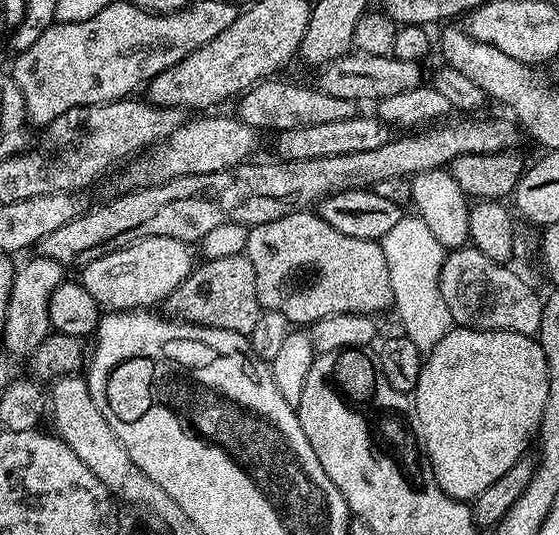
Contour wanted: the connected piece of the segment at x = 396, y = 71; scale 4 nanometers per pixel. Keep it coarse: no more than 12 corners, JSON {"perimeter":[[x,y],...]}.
{"perimeter":[[346,54],[316,69],[334,98],[376,102],[422,87],[416,60]]}

